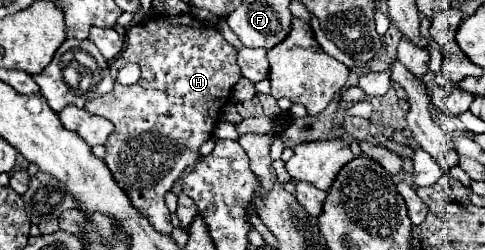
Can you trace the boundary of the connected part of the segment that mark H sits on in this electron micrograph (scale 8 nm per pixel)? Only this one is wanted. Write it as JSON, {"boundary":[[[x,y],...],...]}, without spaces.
{"boundary":[[[162,16],[148,24],[138,24],[128,30],[128,46],[122,50],[118,58],[110,62],[110,76],[116,78],[118,70],[128,64],[136,62],[142,70],[140,80],[132,86],[114,84],[114,90],[102,98],[90,100],[84,110],[102,118],[108,118],[114,124],[114,132],[108,136],[104,162],[112,172],[116,184],[126,192],[132,206],[150,220],[152,228],[162,234],[172,232],[170,212],[164,204],[166,192],[172,184],[184,174],[188,166],[192,166],[200,158],[200,146],[212,138],[212,130],[220,120],[220,110],[230,100],[232,86],[240,80],[240,68],[236,64],[236,50],[222,38],[222,34],[214,26],[188,26],[182,24],[180,18]]]}

